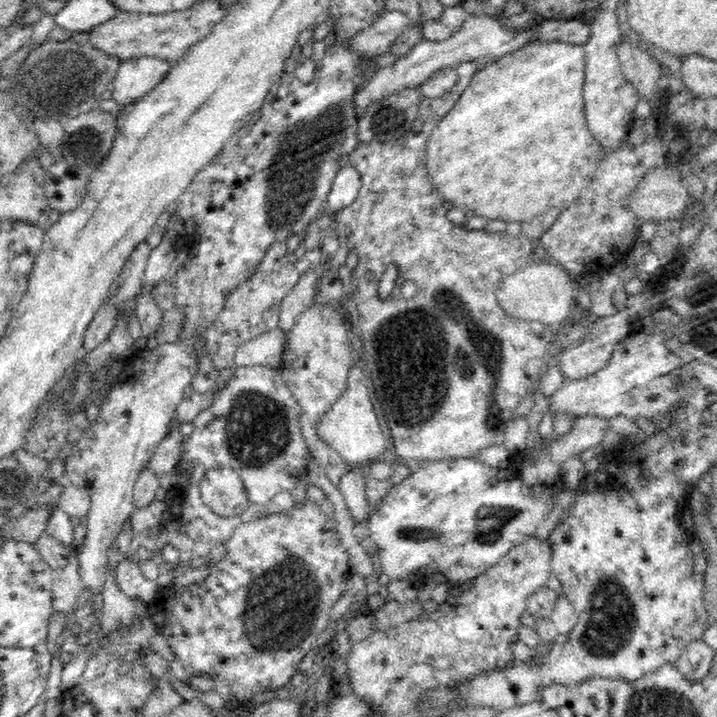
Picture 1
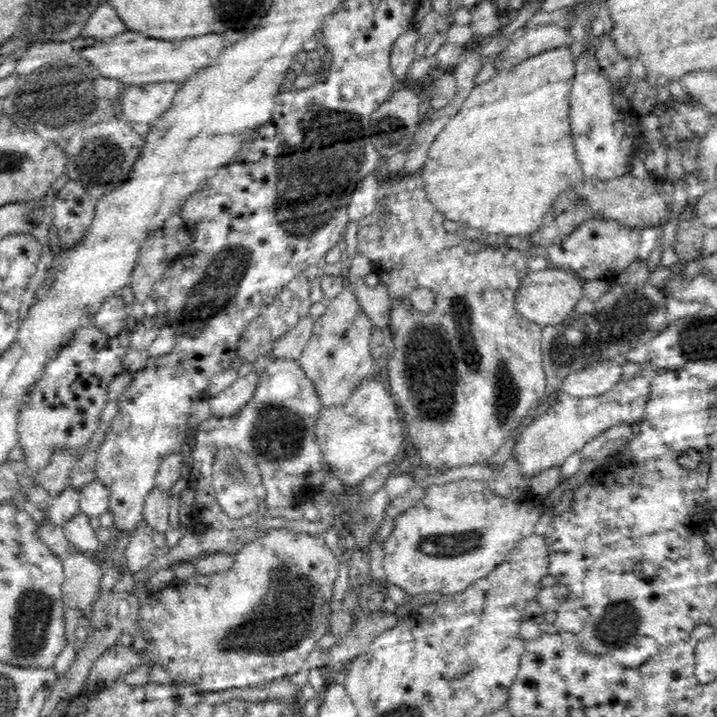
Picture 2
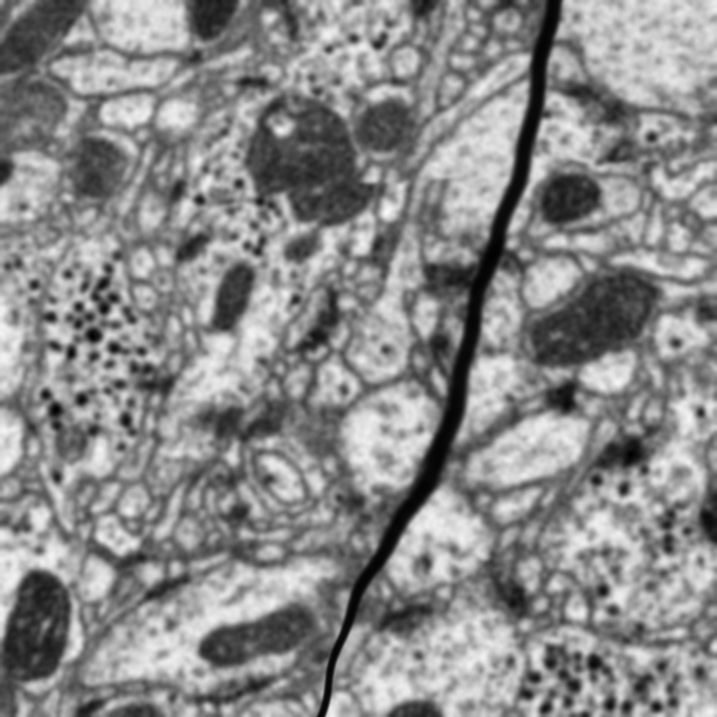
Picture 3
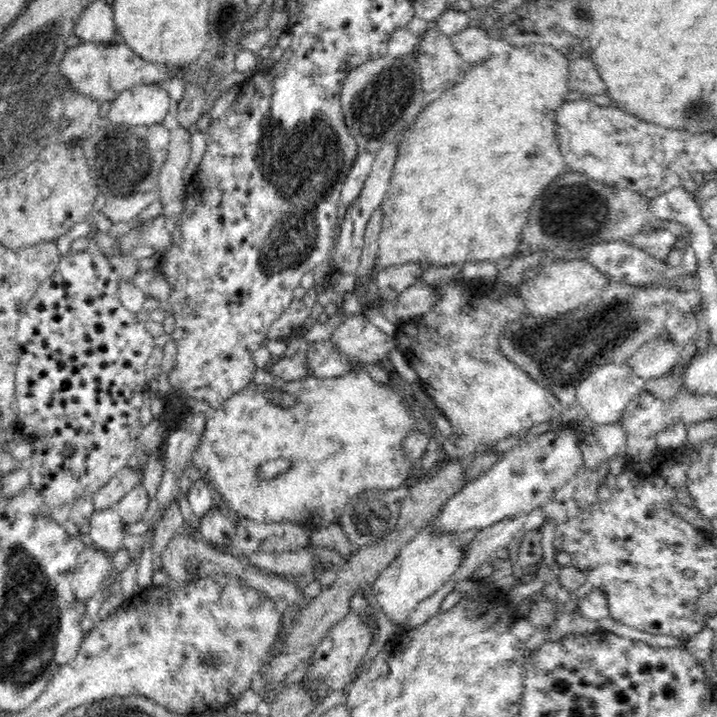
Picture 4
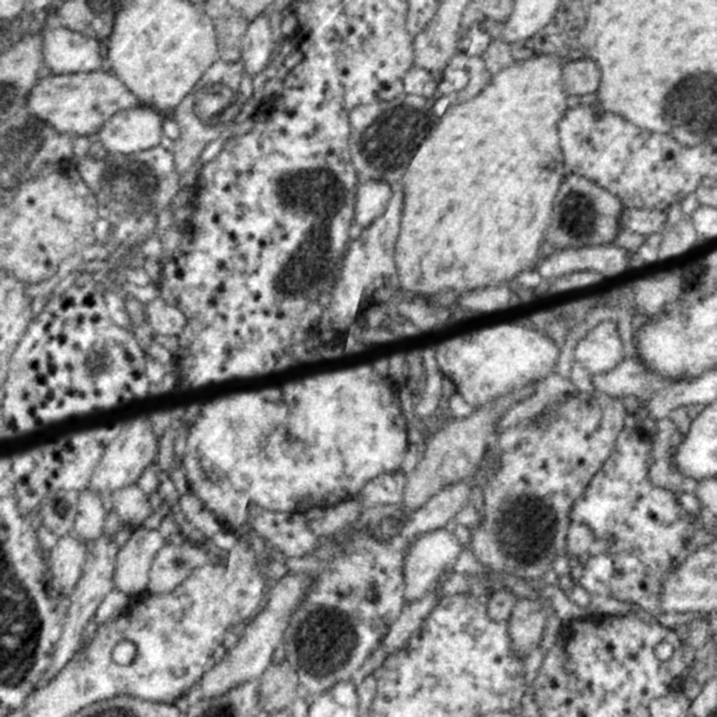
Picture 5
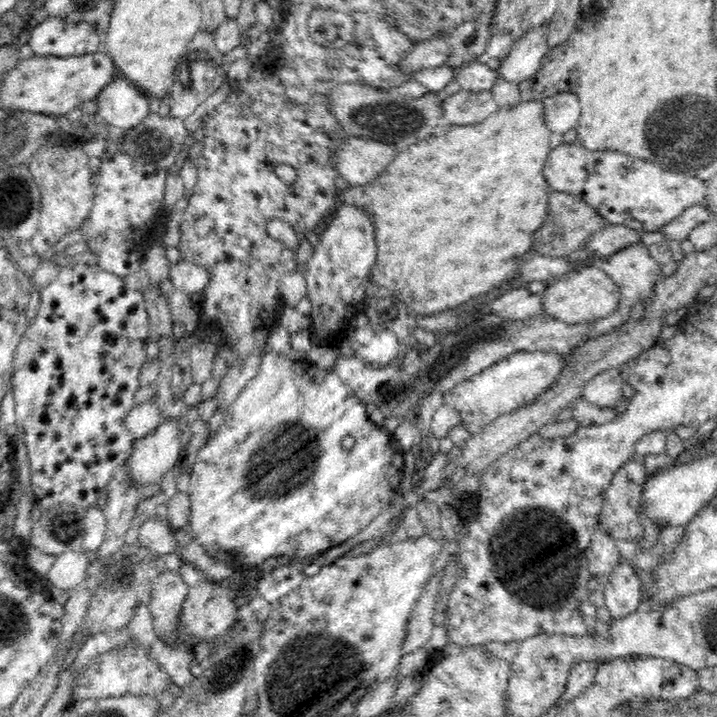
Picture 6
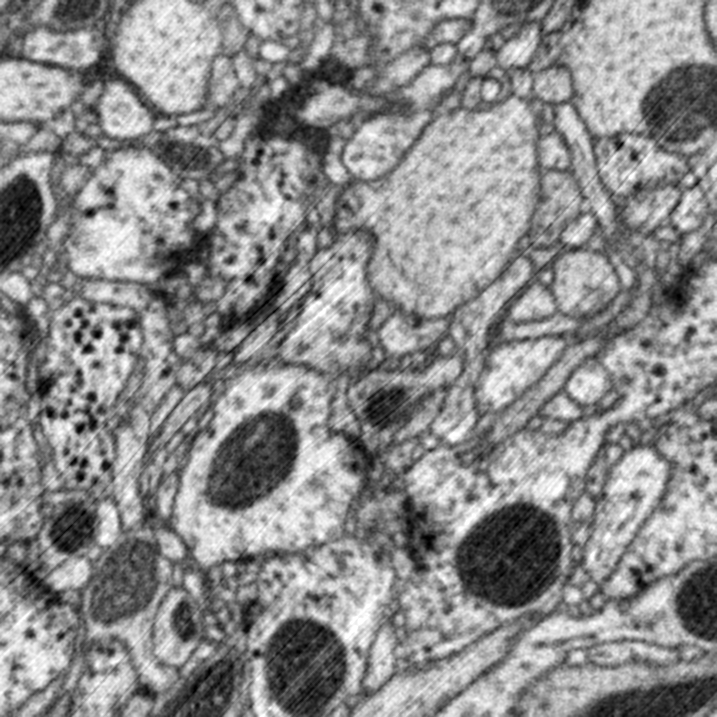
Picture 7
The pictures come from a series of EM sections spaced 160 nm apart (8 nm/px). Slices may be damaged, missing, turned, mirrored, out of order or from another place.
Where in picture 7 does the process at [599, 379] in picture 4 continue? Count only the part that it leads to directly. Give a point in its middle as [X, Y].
[588, 383]

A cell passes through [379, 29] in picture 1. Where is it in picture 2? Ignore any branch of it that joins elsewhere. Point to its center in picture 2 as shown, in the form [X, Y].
[403, 52]

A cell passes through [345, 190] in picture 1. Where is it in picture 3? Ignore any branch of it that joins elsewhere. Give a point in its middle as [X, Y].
[392, 205]

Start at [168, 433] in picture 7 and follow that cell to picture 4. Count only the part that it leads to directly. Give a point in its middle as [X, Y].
[113, 492]

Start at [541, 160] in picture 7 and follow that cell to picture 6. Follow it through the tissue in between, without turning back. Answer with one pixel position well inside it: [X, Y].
[627, 192]

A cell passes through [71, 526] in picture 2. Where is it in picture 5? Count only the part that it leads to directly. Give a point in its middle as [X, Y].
[92, 509]

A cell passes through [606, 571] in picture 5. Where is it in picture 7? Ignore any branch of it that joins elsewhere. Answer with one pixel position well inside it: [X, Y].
[635, 484]

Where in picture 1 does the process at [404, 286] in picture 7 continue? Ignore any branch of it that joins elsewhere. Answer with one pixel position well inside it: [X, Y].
[515, 144]

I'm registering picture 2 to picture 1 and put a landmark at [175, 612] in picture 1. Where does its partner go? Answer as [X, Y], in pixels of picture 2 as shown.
[184, 613]

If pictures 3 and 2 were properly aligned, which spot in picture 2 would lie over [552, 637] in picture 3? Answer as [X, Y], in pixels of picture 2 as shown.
[557, 642]

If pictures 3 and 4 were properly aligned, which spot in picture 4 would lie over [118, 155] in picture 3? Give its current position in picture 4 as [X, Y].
[133, 151]

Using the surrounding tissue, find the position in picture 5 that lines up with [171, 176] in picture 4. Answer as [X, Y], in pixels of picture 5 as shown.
[165, 201]

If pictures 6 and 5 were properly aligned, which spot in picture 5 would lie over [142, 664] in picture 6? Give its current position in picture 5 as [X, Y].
[150, 662]

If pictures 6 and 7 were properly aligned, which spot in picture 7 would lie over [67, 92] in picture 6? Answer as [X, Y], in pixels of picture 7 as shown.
[67, 94]

